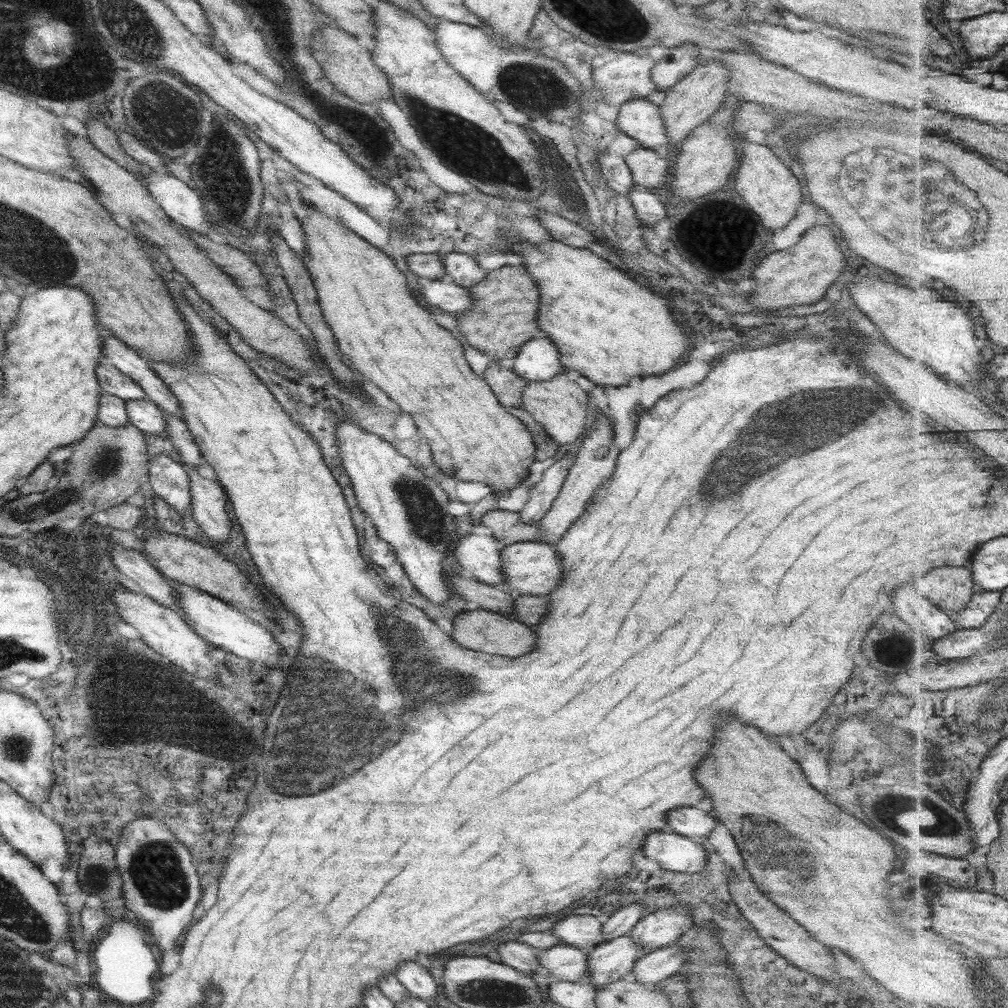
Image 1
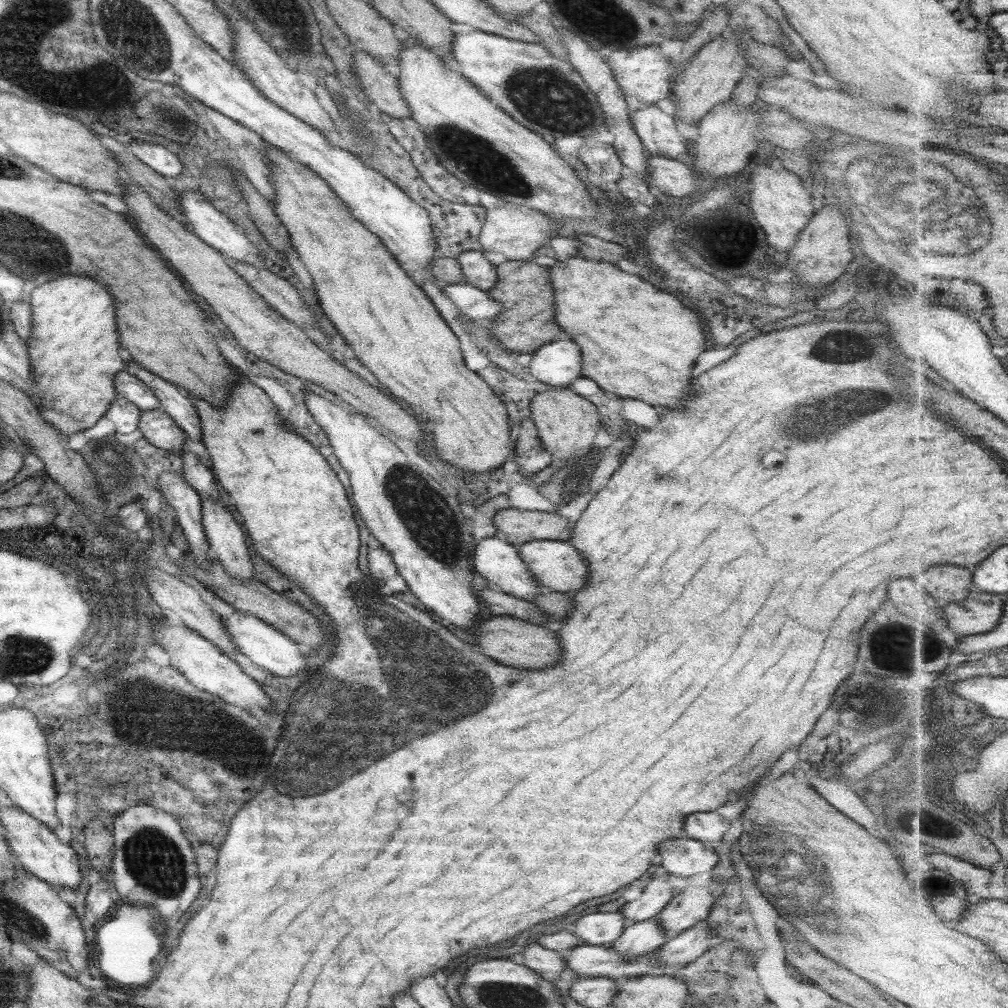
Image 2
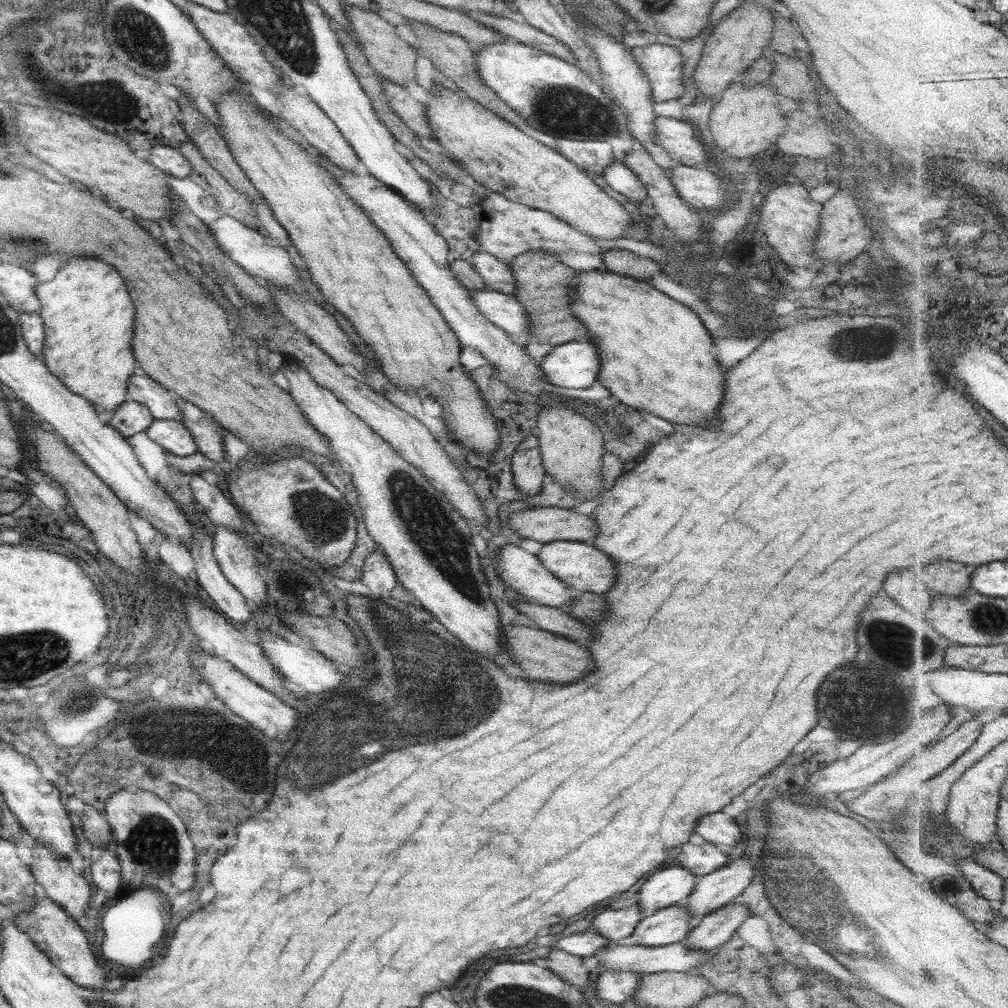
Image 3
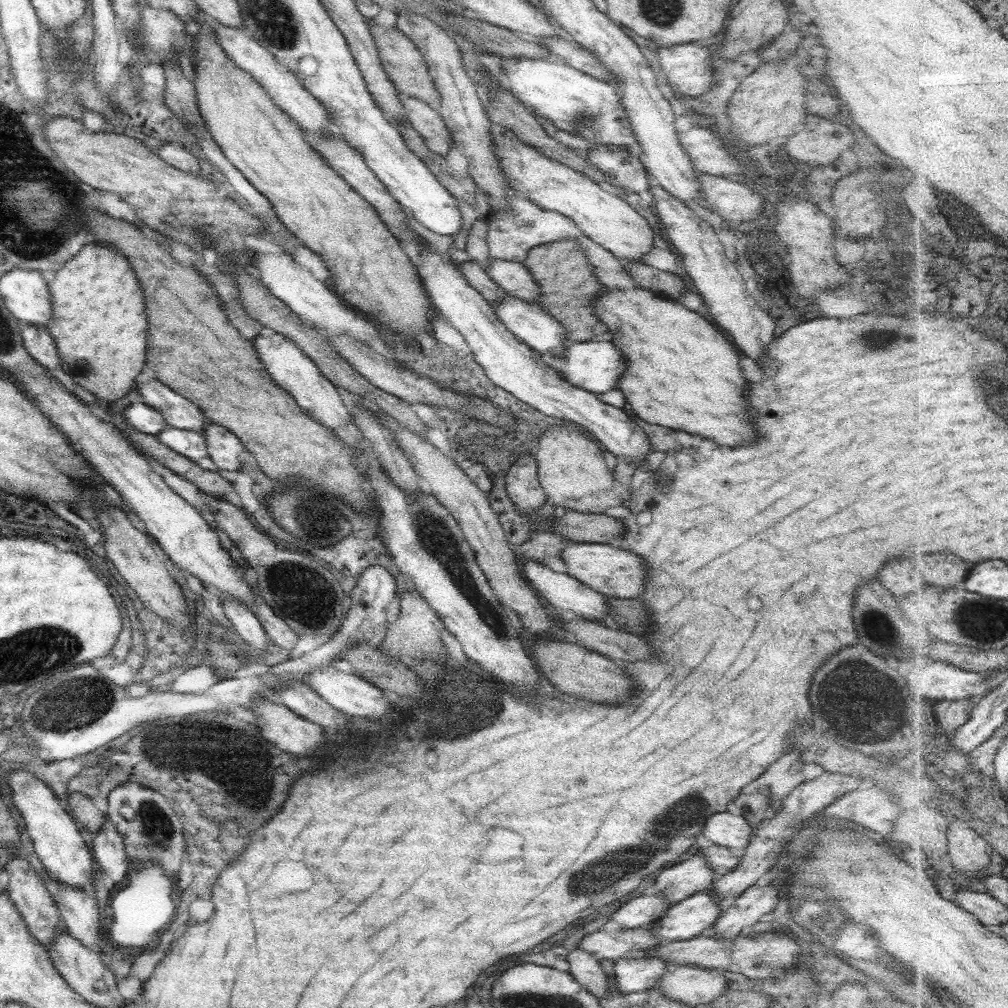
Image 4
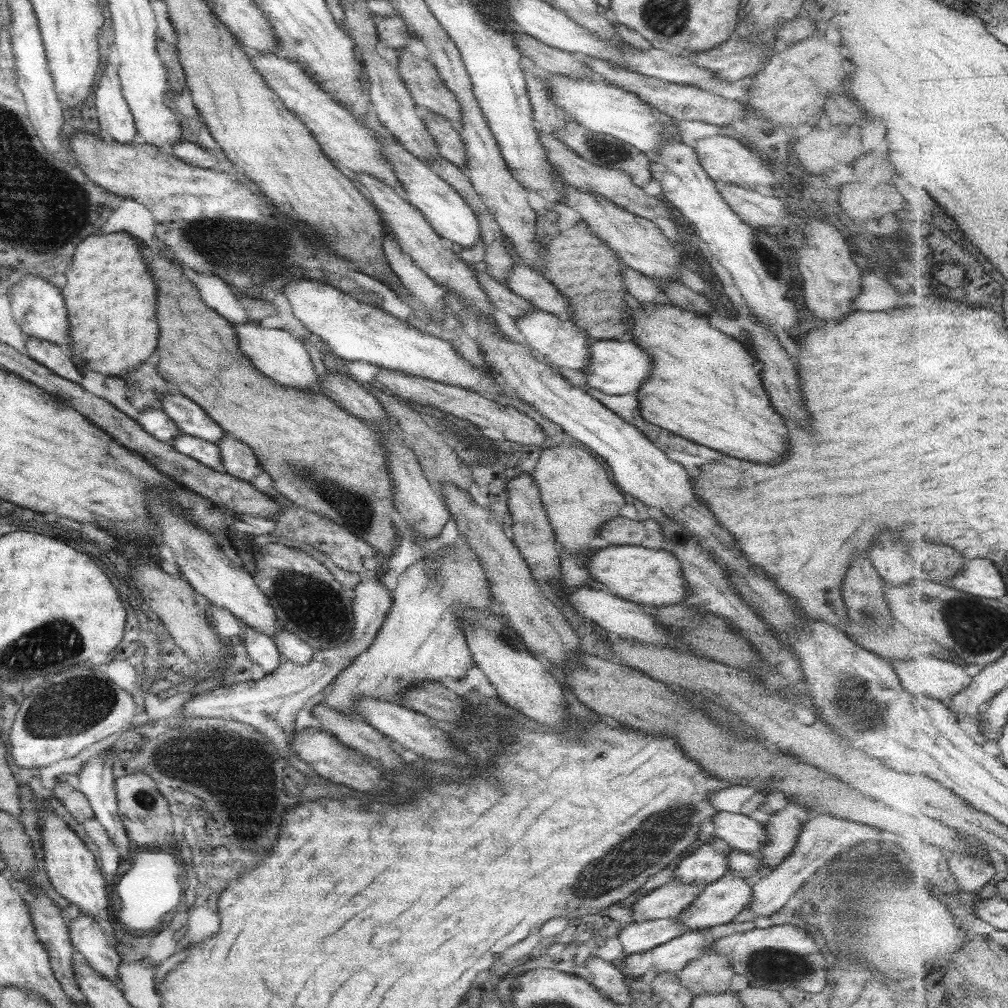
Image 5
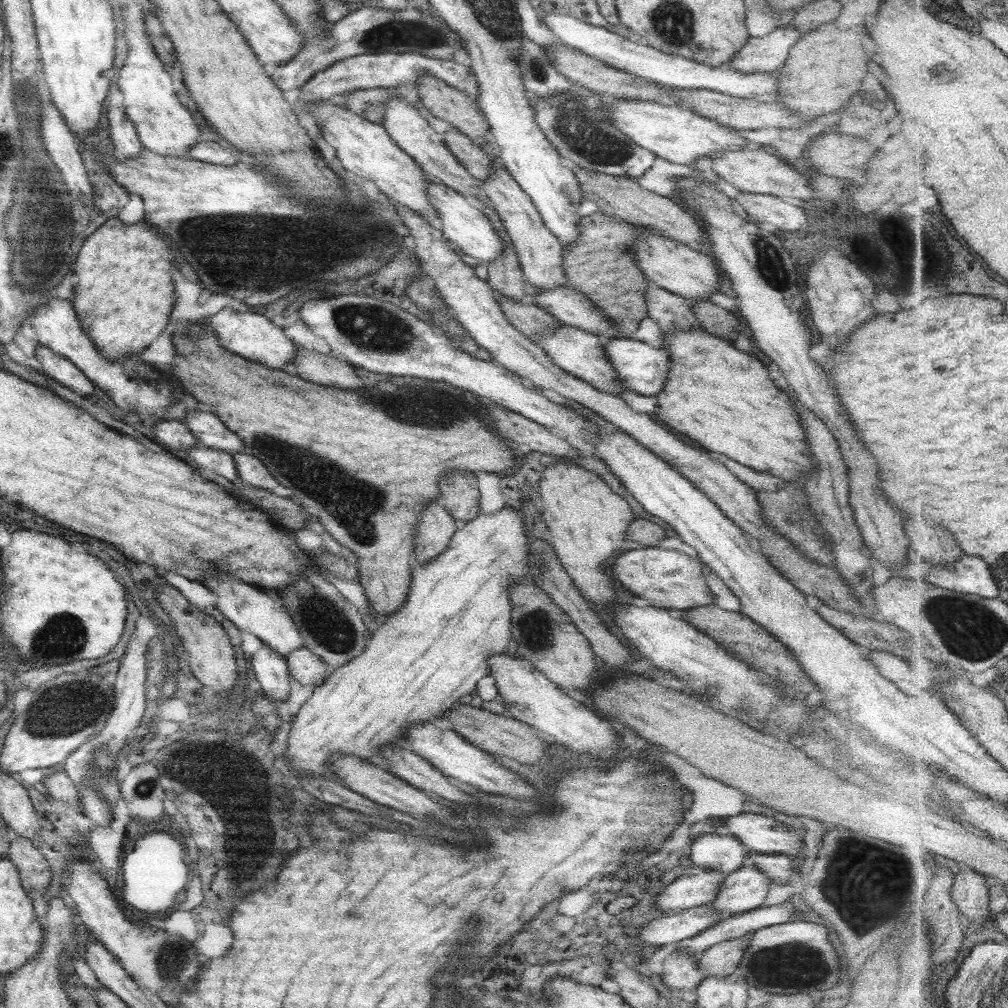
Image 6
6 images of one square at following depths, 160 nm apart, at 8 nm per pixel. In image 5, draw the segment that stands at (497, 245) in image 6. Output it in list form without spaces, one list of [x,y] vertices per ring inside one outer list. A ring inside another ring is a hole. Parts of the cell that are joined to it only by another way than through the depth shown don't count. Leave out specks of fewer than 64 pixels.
[[[379,125],[374,129],[370,129],[370,131],[380,144],[380,151],[384,161],[399,181],[400,188],[404,192],[404,198],[423,215],[423,218],[437,236],[447,238],[447,240],[459,244],[462,248],[467,248],[481,239],[475,213],[463,198],[457,194],[457,190],[449,186],[442,178],[439,178],[425,161],[409,154],[385,127]]]

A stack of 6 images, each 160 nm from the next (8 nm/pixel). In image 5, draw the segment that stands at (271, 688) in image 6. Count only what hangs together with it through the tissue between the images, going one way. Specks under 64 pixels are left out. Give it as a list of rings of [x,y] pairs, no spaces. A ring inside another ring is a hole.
[[[245,625],[242,641],[249,660],[262,668],[265,675],[277,668],[278,650],[273,638]]]

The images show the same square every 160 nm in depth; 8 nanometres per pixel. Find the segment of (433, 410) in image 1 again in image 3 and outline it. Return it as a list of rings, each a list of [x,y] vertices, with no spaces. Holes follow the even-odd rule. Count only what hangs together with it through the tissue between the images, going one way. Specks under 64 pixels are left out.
[[[236,90],[224,94],[214,105],[218,114],[217,129],[194,107],[191,98],[182,92],[180,94],[185,101],[180,101],[178,107],[182,127],[189,140],[198,148],[209,166],[222,176],[227,187],[230,186],[249,198],[264,199],[272,217],[285,230],[305,263],[311,282],[321,293],[323,301],[333,306],[349,322],[353,331],[371,350],[378,370],[388,386],[396,387],[399,391],[433,395],[442,410],[447,435],[454,442],[478,454],[491,454],[497,450],[500,439],[498,426],[493,415],[485,408],[477,385],[459,364],[461,346],[458,340],[443,321],[441,313],[431,304],[427,294],[393,253],[387,239],[369,222],[363,211],[347,198],[338,181],[318,163],[317,153],[289,139],[277,127],[277,121],[270,120],[269,115],[260,114],[261,109],[253,101],[244,100]]]

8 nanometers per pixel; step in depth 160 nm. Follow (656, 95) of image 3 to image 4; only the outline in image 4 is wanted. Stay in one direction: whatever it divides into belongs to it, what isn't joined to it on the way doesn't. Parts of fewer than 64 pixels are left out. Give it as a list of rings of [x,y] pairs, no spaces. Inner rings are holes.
[[[691,43],[671,45],[668,47],[657,47],[655,58],[659,70],[665,78],[665,84],[675,94],[681,94],[685,98],[694,99],[705,92],[712,83],[712,67],[709,63],[709,51],[703,44],[694,46]]]

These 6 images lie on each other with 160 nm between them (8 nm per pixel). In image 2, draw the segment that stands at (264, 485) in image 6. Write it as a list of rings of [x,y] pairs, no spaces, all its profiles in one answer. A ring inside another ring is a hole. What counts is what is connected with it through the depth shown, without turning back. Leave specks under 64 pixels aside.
[[[139,365],[133,366],[133,374],[157,397],[159,410],[167,414],[189,440],[200,441],[200,424],[193,404],[170,382],[160,379]]]

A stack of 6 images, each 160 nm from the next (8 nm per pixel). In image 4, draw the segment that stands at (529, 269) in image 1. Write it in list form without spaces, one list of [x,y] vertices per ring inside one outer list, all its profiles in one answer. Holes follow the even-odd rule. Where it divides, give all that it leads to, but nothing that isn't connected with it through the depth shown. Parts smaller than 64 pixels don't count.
[[[629,262],[625,273],[635,280],[637,288],[609,290],[604,288],[590,304],[592,313],[607,327],[613,346],[623,354],[625,368],[617,379],[616,389],[625,397],[625,403],[637,418],[665,428],[679,428],[687,434],[701,436],[721,446],[737,446],[753,440],[753,430],[747,426],[747,408],[743,400],[747,380],[739,366],[740,353],[715,325],[691,312],[676,299],[687,292],[678,275],[655,270],[647,264]]]

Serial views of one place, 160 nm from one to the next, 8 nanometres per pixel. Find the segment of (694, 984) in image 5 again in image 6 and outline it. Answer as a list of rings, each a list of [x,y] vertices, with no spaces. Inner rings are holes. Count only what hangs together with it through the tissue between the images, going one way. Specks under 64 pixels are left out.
[[[750,933],[733,940],[714,944],[704,950],[697,958],[696,965],[704,977],[713,976],[723,978],[738,970],[745,939]]]

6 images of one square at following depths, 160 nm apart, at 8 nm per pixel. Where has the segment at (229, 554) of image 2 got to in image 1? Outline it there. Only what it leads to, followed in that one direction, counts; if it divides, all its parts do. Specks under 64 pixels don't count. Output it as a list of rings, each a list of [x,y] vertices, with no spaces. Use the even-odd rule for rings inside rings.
[[[186,468],[189,481],[190,515],[206,539],[217,546],[229,540],[232,527],[225,512],[228,500],[219,483],[201,477],[195,469]]]

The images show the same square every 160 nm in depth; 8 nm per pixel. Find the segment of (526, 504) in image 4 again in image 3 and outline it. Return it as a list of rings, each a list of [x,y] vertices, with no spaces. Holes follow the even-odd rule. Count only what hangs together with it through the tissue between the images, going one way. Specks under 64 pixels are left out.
[[[535,433],[527,435],[515,447],[510,460],[510,473],[516,490],[520,490],[525,498],[540,491],[545,476]]]

